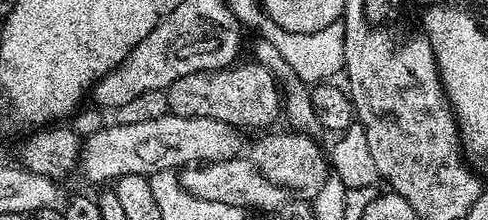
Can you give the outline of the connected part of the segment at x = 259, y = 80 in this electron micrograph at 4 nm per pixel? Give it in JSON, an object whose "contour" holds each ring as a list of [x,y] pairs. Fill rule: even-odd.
{"contour":[[[260,61],[235,62],[219,71],[197,71],[180,77],[167,87],[166,106],[169,114],[180,117],[208,117],[224,121],[232,128],[266,127],[274,123],[284,111],[282,92],[274,74]]]}

